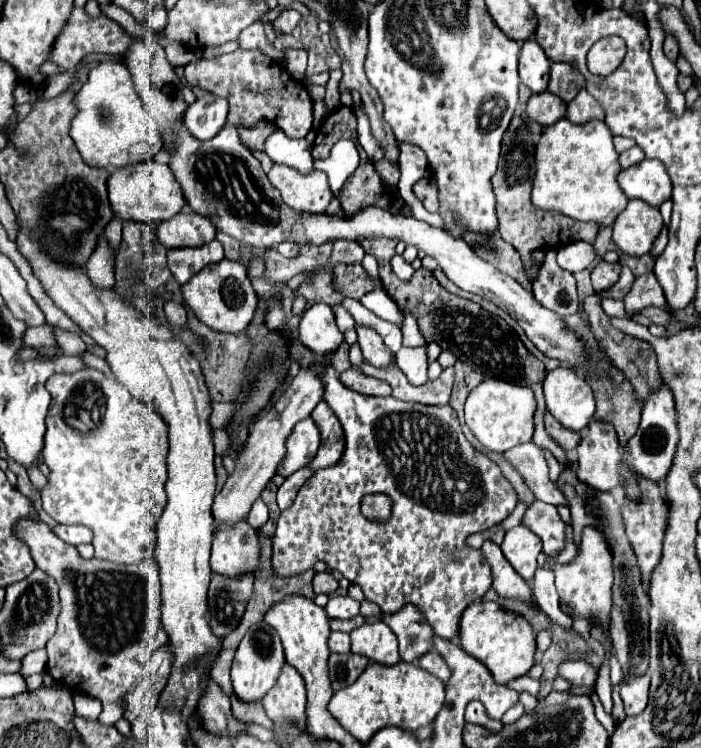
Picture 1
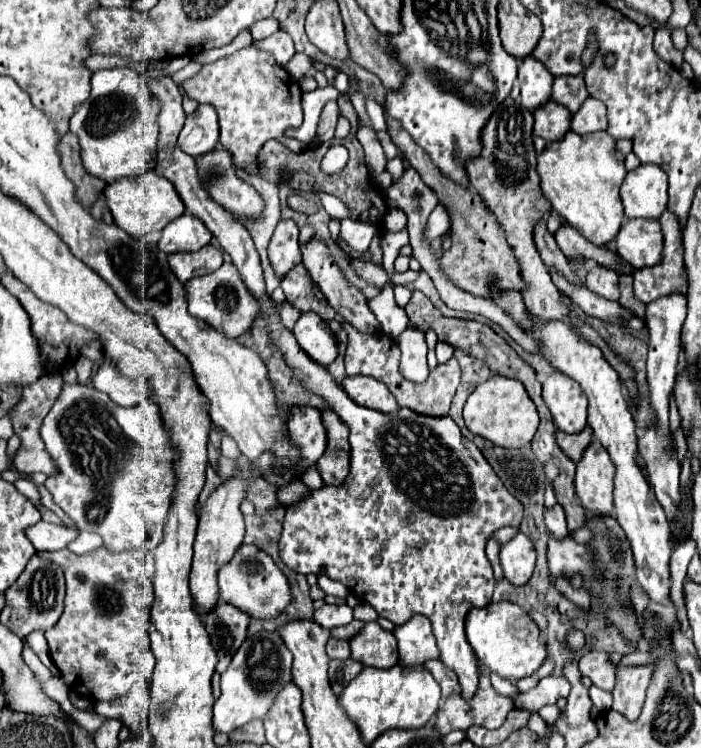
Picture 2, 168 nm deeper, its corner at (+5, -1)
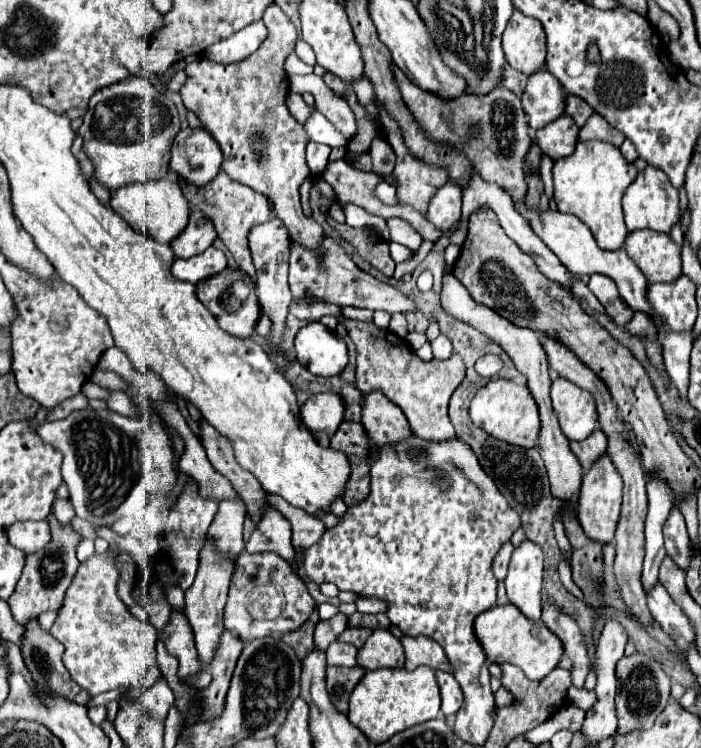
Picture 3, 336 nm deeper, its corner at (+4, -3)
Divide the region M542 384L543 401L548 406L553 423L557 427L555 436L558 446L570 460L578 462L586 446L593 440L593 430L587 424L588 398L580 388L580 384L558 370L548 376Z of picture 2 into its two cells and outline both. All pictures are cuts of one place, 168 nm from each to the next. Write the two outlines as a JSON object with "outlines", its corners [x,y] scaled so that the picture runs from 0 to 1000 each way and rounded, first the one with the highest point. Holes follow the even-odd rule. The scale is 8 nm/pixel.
{"outlines":[[[[796,495],[782,503],[773,513],[775,536],[785,548],[795,575],[813,580],[832,576],[839,570],[839,532],[827,513]]],[[[836,570],[832,576],[819,580],[793,575],[792,583],[802,604],[806,606],[813,615],[825,618],[825,615],[830,612],[830,604],[835,603],[836,596],[846,588],[846,575],[843,575],[840,570]]]]}

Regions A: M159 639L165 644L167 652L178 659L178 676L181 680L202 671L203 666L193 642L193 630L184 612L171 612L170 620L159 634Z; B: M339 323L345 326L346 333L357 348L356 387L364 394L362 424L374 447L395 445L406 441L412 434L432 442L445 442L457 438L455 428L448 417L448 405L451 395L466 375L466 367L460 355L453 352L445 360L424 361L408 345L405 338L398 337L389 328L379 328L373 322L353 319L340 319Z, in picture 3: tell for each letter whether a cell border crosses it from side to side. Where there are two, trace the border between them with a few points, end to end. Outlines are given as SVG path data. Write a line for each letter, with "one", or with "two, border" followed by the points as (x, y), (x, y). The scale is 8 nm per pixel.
A: one
B: two, border (364, 394), (372, 390), (382, 392), (399, 407), (413, 433)

